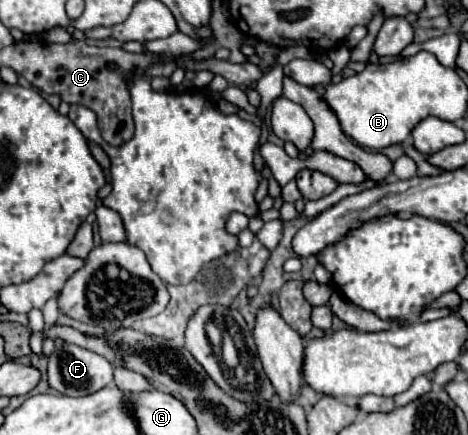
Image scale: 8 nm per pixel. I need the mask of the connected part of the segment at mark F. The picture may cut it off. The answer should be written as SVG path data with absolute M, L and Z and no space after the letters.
M57 341L55 351L49 355L47 379L55 391L69 397L83 397L107 387L113 381L113 367L105 357L101 357L99 353L93 353L91 349L85 349L67 341Z

